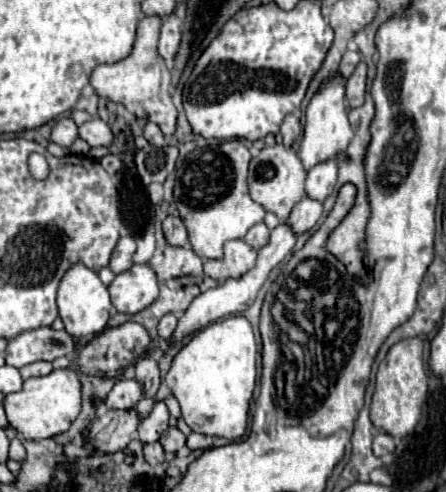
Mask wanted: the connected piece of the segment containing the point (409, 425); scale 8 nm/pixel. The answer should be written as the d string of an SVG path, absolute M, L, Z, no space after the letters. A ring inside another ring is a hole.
M417 336L403 338L389 348L385 362L379 364L375 394L371 400L371 420L377 428L385 430L387 434L403 438L417 426L425 398L427 398L427 372L423 364L423 340Z

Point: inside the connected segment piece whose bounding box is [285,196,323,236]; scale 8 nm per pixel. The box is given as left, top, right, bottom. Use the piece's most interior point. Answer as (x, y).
(304, 216)

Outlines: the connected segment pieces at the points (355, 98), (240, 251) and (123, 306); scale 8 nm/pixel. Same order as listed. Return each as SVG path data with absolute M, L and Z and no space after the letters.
M359 62L351 78L347 80L347 100L351 108L357 108L363 104L365 98L365 82L367 82L367 64Z
M229 240L225 244L225 254L219 260L205 260L203 270L207 276L211 276L217 282L223 282L227 278L239 278L243 272L251 270L255 266L257 250L245 244L243 240Z
M133 264L129 270L115 276L109 284L111 304L117 312L135 314L147 308L159 296L157 276L147 264Z

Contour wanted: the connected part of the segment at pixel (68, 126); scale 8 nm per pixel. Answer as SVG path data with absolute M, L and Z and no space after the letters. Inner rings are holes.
M59 118L51 130L51 142L59 146L71 146L73 140L77 138L77 124L71 118Z

